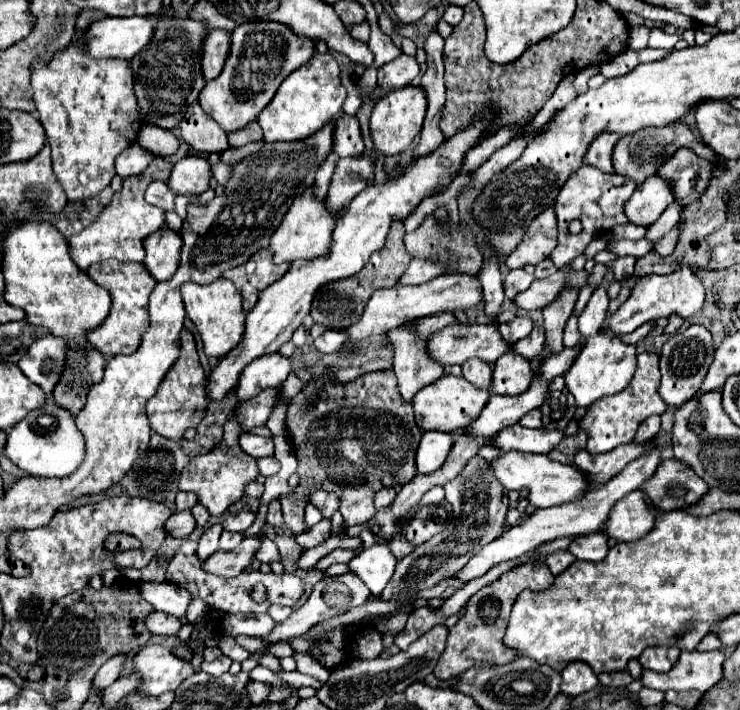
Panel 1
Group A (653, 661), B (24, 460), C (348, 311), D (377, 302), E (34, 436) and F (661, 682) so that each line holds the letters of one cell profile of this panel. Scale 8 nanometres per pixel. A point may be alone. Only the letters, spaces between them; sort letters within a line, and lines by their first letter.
A
B E
C
D
F

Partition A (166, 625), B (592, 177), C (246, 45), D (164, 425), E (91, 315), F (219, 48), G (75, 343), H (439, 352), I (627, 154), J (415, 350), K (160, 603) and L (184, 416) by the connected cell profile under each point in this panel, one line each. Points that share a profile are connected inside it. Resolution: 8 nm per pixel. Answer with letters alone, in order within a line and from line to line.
A
B
C
D L
E G
F
H
I
J
K

